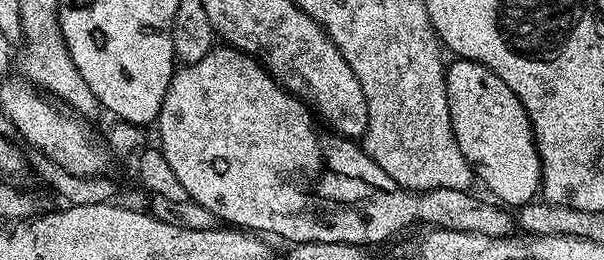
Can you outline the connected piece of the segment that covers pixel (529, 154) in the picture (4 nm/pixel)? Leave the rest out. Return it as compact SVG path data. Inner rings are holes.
M461 58L454 62L452 67L450 64L446 68L446 73L449 117L457 145L478 182L480 179L500 204L519 209L540 194L543 177L525 105L521 105L517 93L485 65Z

